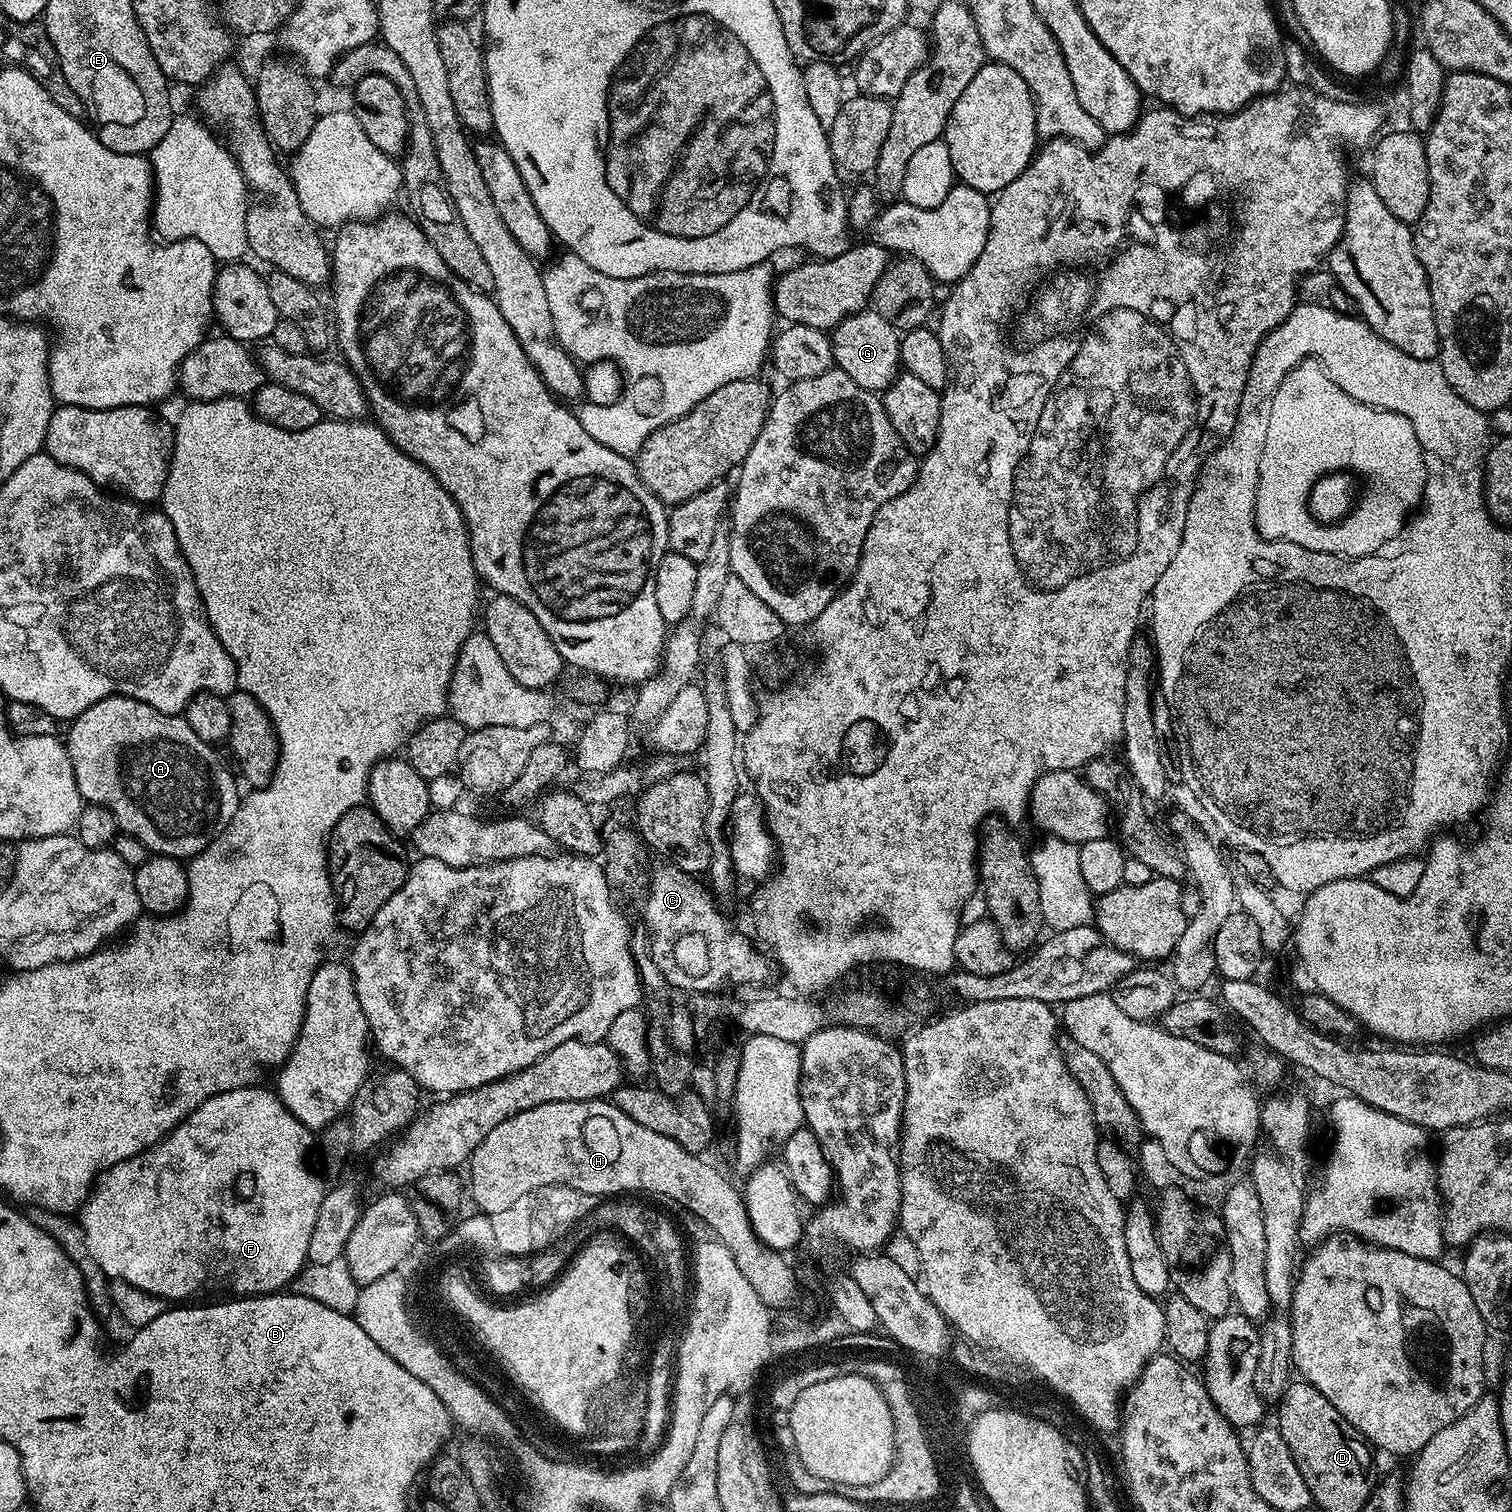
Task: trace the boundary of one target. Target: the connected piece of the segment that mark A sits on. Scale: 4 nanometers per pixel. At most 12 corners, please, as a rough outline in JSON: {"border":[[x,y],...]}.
{"border":[[125,696],[67,725],[81,801],[197,856],[241,793],[183,715]]}

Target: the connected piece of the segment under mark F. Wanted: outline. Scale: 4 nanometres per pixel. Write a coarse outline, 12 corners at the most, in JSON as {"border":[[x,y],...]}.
{"border":[[275,1091],[105,1168],[109,1281],[188,1302],[306,1267],[325,1185]]}

